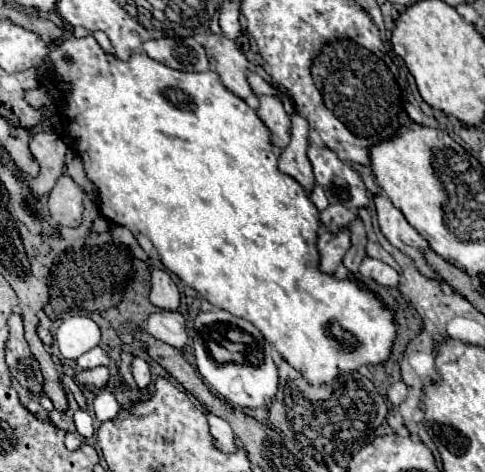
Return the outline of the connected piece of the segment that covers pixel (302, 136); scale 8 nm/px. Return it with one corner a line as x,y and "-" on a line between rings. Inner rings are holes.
293,114
291,116
291,142
279,156
279,170
295,178
305,188
305,192
311,196
315,180
313,180
311,162
307,158
307,148
309,148
307,130
309,126
305,118
301,118
299,114

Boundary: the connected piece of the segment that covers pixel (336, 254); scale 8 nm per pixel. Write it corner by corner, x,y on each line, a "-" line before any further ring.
341,230
337,234
321,232
317,238
317,250
319,250
319,266
321,272
333,274
337,266
341,264
345,252
349,250
349,230

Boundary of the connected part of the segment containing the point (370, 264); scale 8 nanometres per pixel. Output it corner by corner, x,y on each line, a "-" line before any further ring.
365,258
359,266
359,274
365,282
375,282
379,286
397,286
399,284
399,274
391,266
383,264
375,258

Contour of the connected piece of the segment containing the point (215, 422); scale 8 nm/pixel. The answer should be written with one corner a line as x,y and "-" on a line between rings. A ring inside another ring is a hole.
207,414
207,420
209,420
209,434
213,434
213,442
217,442
217,450
225,450
225,454
233,454
233,450
237,450
237,444
231,426
213,414

